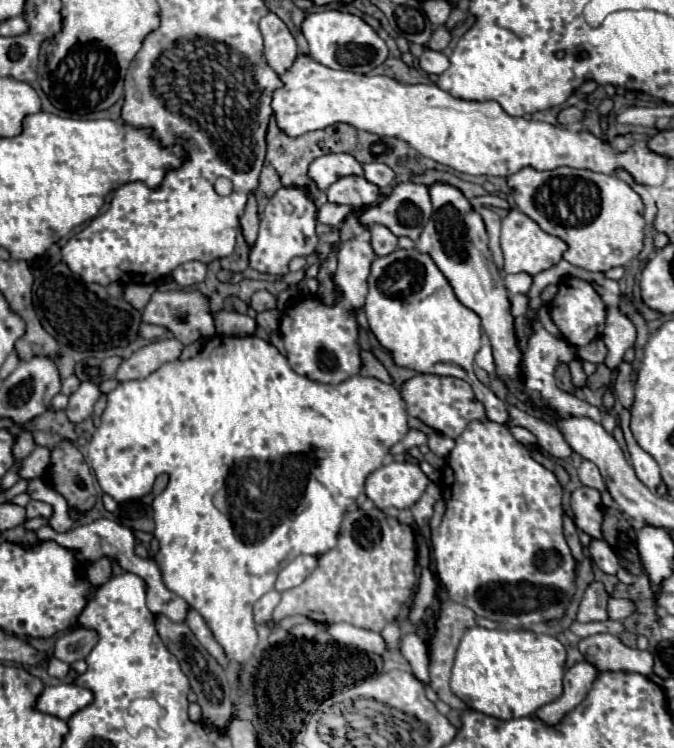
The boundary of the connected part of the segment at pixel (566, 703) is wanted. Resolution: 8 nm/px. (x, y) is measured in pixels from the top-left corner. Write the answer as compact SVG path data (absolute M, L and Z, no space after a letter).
M576 662L572 668L564 674L564 692L554 702L542 706L536 710L536 716L540 720L546 720L546 724L558 724L562 716L570 710L574 710L590 692L594 680L598 676L598 668L592 662Z

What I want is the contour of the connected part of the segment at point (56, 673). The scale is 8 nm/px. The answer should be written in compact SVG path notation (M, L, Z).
M50 658L50 664L48 664L48 674L50 676L54 676L54 678L58 678L58 680L62 680L62 678L66 678L68 674L70 674L70 664L68 662L62 662L62 660L58 660L58 658Z

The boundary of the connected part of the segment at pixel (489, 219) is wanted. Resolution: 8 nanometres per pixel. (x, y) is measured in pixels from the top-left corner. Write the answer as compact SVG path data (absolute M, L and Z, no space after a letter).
M482 208L480 210L480 216L486 224L486 230L488 230L488 240L490 240L490 252L492 252L492 258L496 262L496 266L500 268L502 272L502 252L500 252L500 216L496 212L492 212L490 208Z

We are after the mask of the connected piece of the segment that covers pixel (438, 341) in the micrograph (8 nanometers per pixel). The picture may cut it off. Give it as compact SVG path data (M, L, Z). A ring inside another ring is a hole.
M394 250L372 262L364 312L372 334L390 350L394 362L422 374L454 376L466 380L484 404L492 422L506 424L506 404L494 396L474 374L474 356L480 350L482 326L476 312L466 308L428 254L418 250Z

